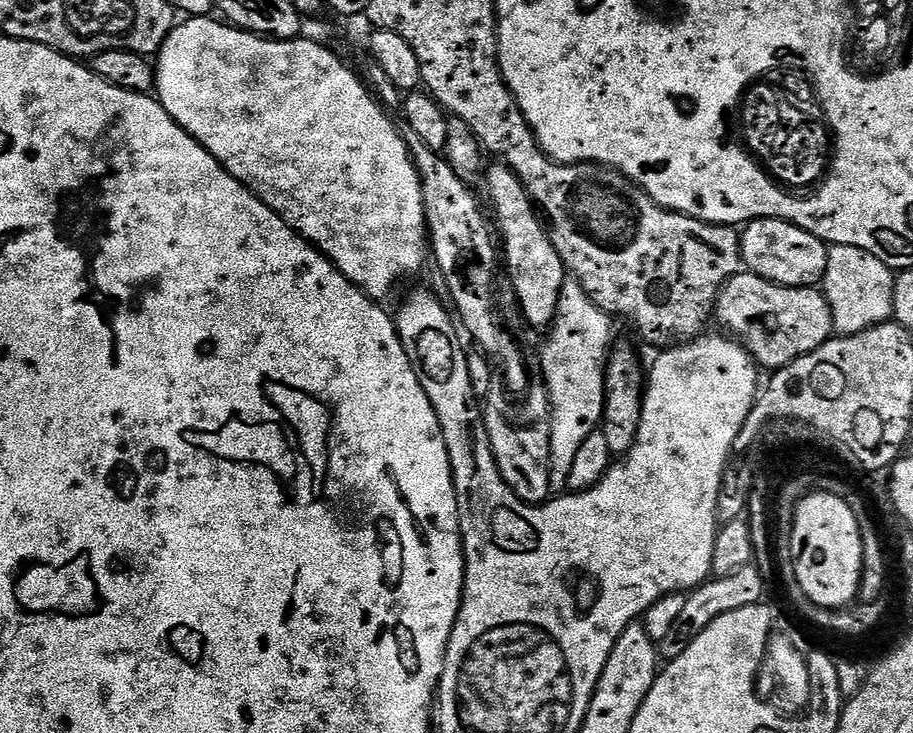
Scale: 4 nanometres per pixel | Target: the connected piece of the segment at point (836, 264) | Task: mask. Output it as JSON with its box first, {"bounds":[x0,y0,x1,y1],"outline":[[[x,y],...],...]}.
{"bounds":[822,244,896,336],"outline":[[[841,244],[829,247],[828,265],[826,274],[822,281],[824,297],[828,299],[828,305],[832,311],[832,327],[839,335],[853,336],[862,331],[863,328],[872,328],[876,324],[891,321],[894,316],[892,306],[892,292],[896,289],[893,269],[886,265],[874,254],[866,250],[858,250],[854,246],[842,246]]]}

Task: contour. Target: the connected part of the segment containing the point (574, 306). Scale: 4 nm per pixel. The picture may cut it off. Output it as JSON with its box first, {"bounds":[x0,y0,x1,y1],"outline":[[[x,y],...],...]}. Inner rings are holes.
{"bounds":[540,279,614,494],"outline":[[[565,279],[556,320],[547,329],[545,336],[548,337],[540,352],[540,368],[544,371],[542,383],[552,403],[547,466],[553,493],[560,494],[568,488],[570,466],[574,466],[582,442],[601,427],[604,419],[604,372],[608,369],[608,354],[614,347],[612,323],[613,317],[588,297],[588,291],[576,279]]]}

